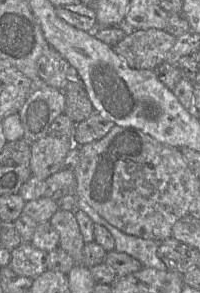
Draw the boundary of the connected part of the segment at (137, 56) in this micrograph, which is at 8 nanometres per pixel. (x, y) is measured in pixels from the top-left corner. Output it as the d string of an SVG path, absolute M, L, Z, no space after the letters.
M165 29L134 30L112 48L129 67L154 70L165 62L176 39Z

